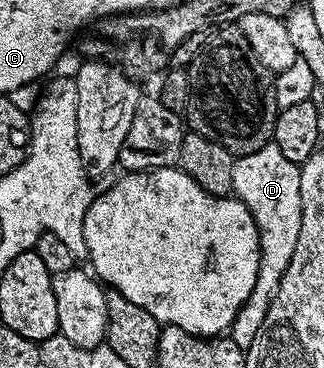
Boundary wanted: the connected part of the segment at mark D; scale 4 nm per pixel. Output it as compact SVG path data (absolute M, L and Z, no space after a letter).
M274 144L257 148L257 152L236 157L233 168L233 194L240 202L246 204L257 224L261 252L257 268L257 284L253 284L249 300L245 300L245 304L237 312L229 331L231 341L246 352L265 320L265 312L269 312L273 296L281 284L281 276L285 276L285 268L289 268L293 260L293 251L297 248L297 236L301 236L303 201L299 166L293 160L288 160L281 153L281 148L277 148Z

